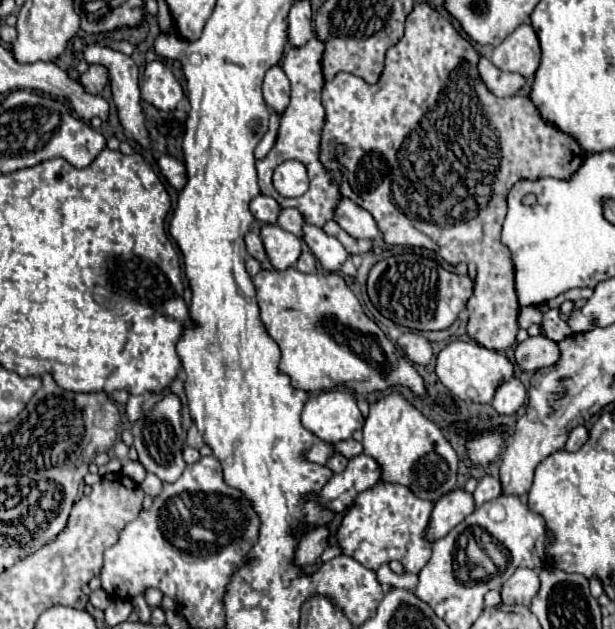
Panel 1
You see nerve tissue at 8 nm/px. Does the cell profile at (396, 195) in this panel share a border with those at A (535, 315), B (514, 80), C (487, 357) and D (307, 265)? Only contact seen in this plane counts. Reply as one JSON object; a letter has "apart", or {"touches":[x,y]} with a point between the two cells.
{"A":{"touches":[517,318]},"B":{"touches":[485,84]},"C":{"touches":[486,347]},"D":"apart"}

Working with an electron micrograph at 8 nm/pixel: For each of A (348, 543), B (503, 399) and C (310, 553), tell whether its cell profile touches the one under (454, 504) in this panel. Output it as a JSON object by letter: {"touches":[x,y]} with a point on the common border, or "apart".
{"A":{"touches":[427,524]},"B":"apart","C":"apart"}

